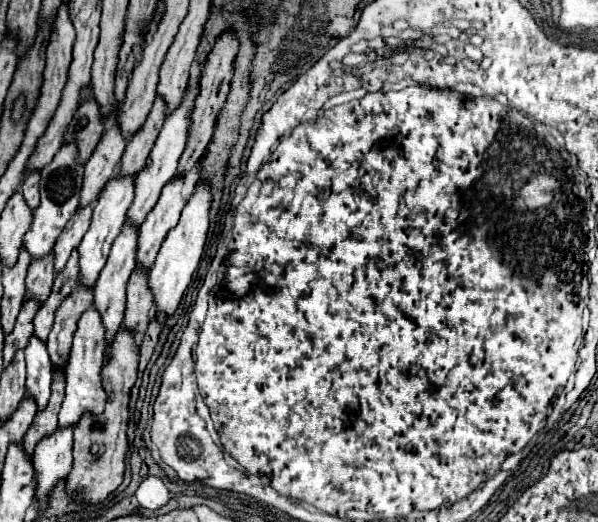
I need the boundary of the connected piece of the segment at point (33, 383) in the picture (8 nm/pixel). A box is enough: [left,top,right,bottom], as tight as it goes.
[24,334,52,410]

